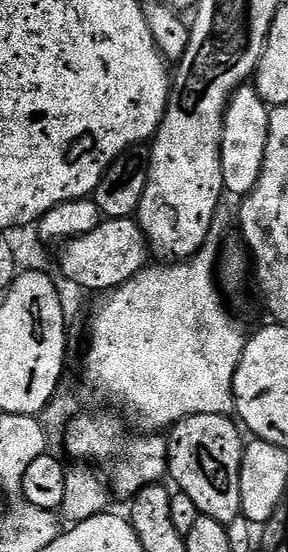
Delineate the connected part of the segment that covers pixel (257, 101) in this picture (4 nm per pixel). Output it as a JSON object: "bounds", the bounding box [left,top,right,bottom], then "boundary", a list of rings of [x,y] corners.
{"bounds":[221,87,269,199],"boundary":[[[240,87],[231,97],[227,110],[223,112],[223,134],[221,135],[221,175],[223,188],[228,194],[236,193],[239,199],[252,193],[257,187],[261,167],[265,159],[265,147],[269,143],[269,106],[253,87]]]}

